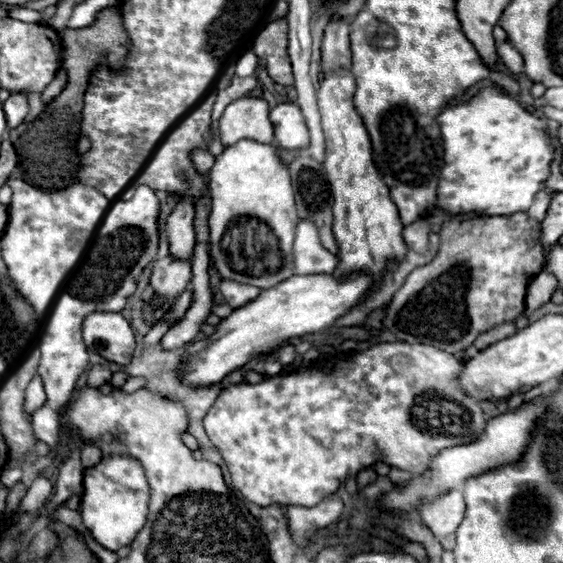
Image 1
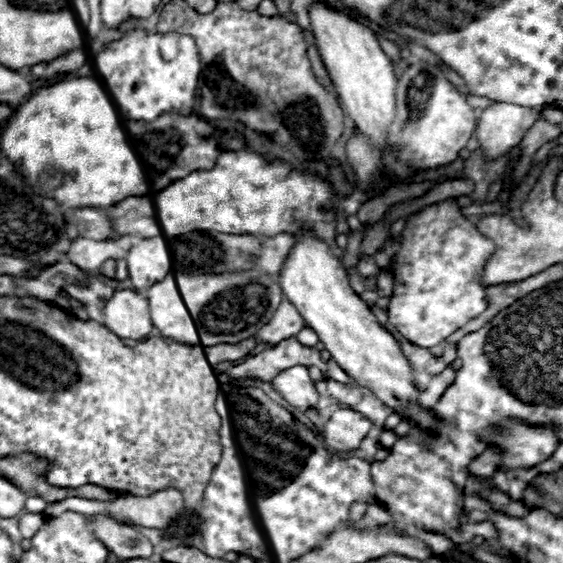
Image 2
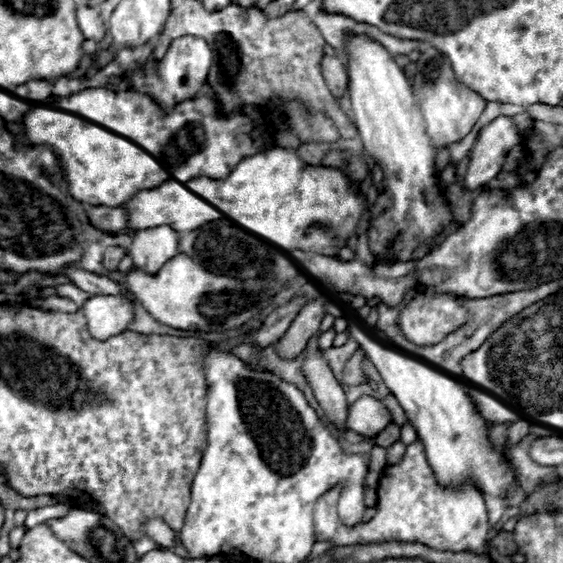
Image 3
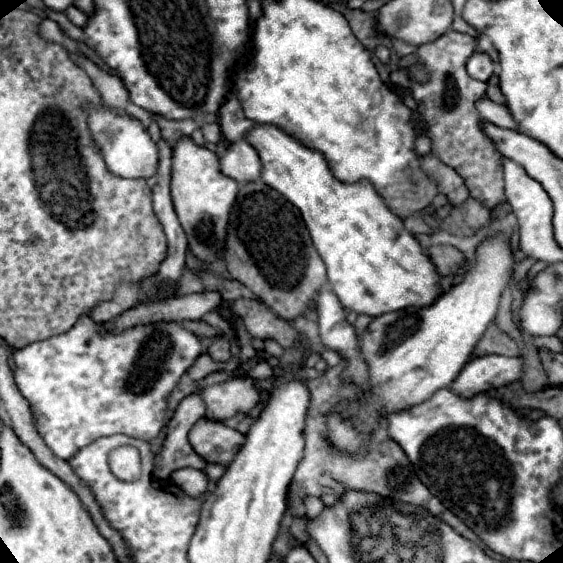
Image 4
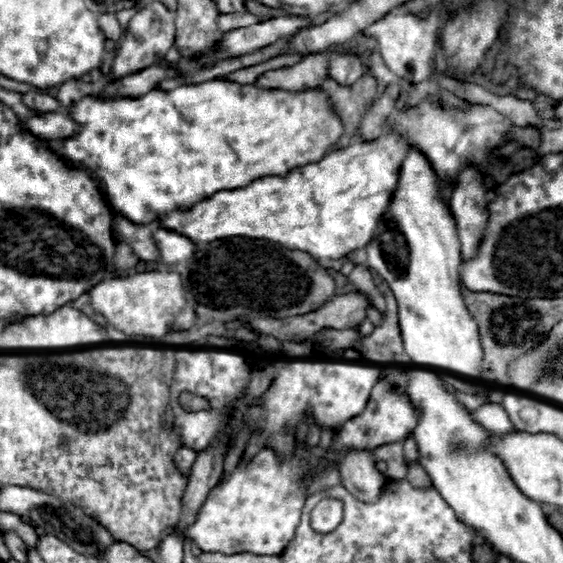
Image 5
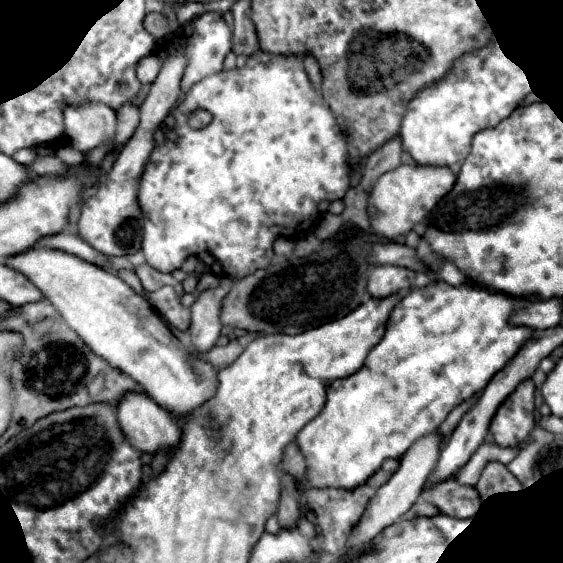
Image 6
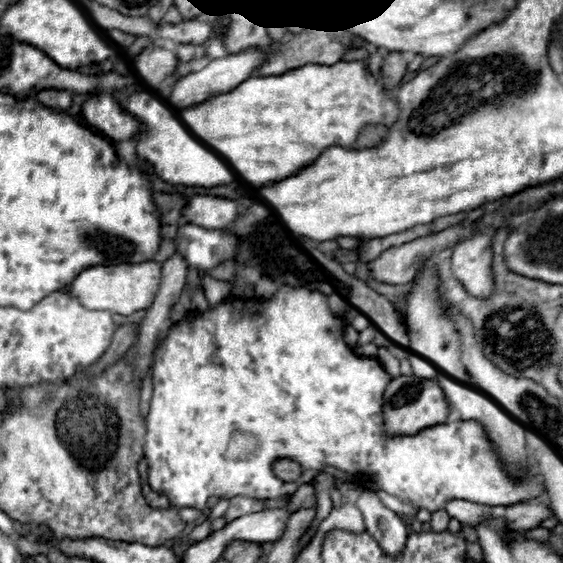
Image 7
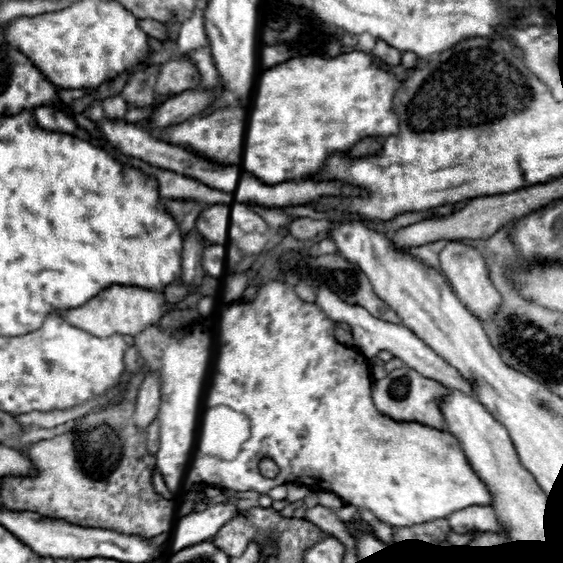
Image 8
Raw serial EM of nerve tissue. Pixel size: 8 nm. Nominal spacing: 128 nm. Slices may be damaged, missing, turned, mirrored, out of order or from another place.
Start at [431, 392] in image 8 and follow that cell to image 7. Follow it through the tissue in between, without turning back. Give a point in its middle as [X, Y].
[411, 405]

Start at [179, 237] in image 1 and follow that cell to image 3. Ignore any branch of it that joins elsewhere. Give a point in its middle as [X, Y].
[307, 323]

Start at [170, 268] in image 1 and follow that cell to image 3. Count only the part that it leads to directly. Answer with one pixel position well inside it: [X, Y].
[329, 394]

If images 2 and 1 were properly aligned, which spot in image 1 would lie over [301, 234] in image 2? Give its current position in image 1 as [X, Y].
[324, 301]

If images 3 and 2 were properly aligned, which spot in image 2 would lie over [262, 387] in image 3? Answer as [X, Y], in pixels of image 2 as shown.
[246, 401]

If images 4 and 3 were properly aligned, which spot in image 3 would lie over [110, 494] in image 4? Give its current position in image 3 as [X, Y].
[357, 539]

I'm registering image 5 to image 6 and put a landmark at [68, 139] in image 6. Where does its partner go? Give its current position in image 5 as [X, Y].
[396, 500]

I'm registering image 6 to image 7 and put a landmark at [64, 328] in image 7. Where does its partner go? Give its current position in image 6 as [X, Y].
[446, 117]

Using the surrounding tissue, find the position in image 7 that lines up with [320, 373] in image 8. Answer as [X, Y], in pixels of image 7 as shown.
[338, 380]

